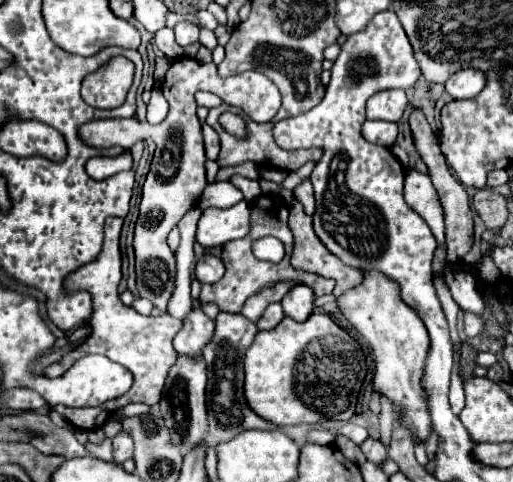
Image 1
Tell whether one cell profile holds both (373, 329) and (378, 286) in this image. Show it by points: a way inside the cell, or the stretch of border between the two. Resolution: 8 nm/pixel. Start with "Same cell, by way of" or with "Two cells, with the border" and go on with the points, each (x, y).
Same cell, by way of (364, 322)

